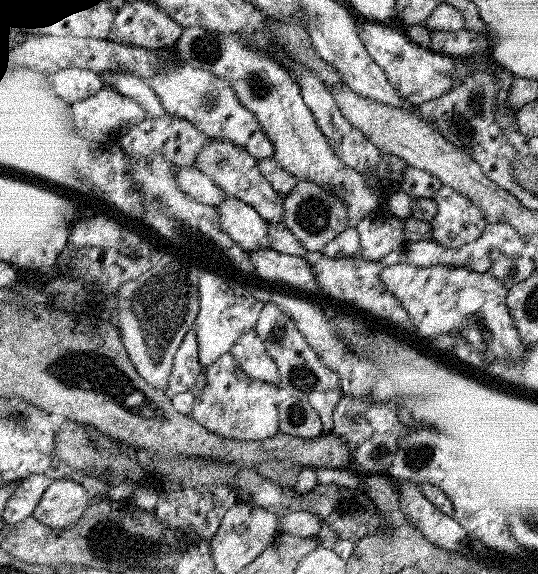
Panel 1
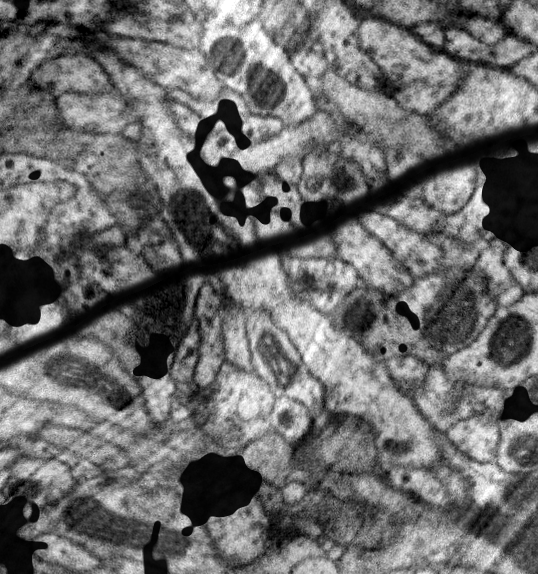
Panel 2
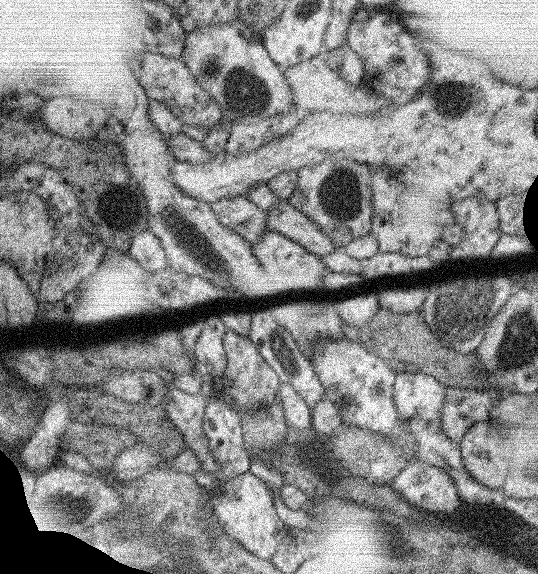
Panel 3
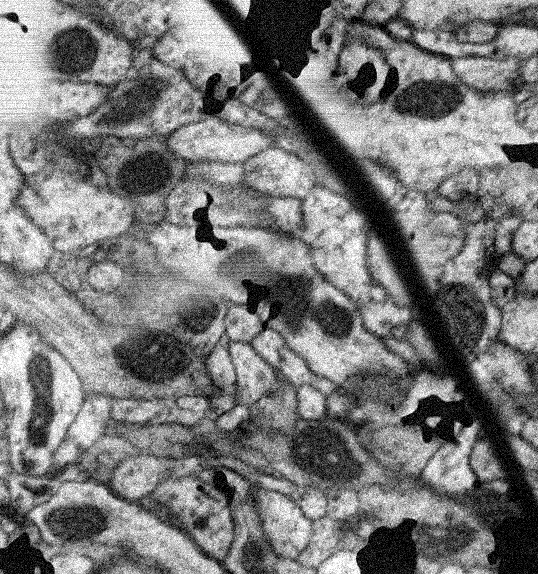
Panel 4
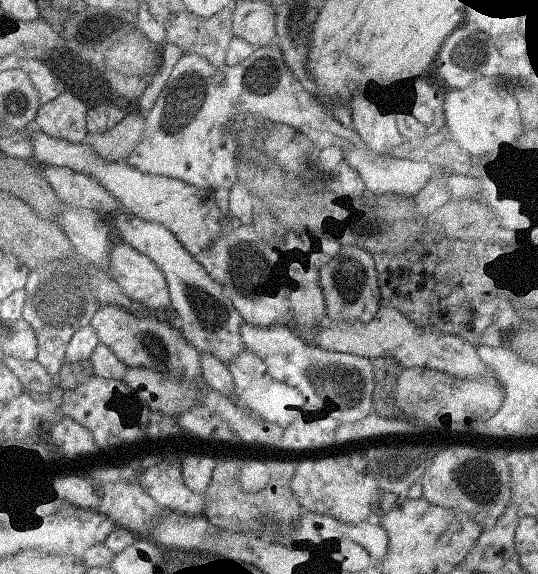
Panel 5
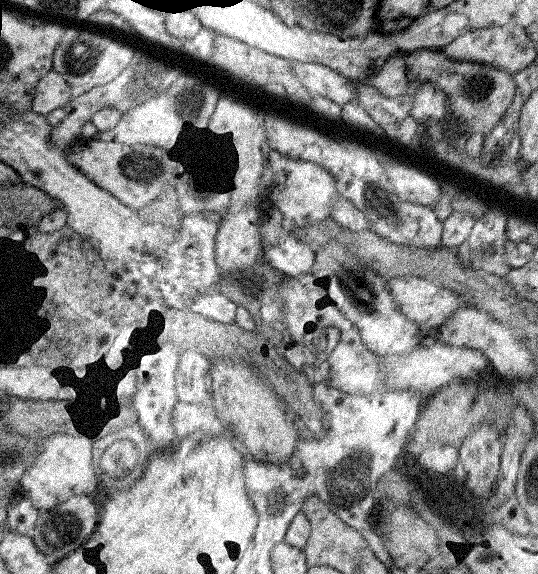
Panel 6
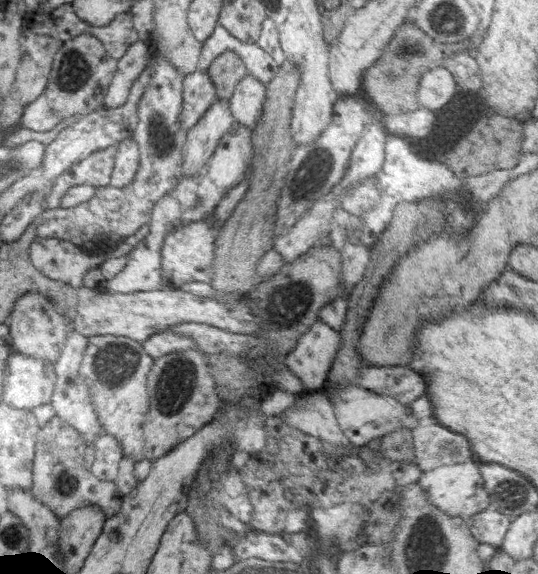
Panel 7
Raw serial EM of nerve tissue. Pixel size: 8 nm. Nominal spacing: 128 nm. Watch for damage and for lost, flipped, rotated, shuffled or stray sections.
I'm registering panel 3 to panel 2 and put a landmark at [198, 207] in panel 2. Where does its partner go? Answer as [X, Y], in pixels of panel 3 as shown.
[174, 211]

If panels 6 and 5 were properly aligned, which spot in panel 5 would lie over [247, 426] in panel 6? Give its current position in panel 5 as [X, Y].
[291, 141]

